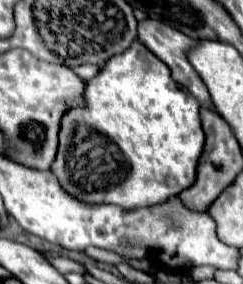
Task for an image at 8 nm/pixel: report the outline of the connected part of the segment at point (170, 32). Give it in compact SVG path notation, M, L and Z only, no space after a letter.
M145 19L139 23L137 39L155 55L159 57L173 73L173 79L189 89L189 93L203 105L211 107L211 97L207 95L207 87L199 83L199 75L195 75L195 69L191 63L187 63L185 49L189 45L195 45L195 41L181 31L175 31L173 27L167 27L165 23L159 23L155 19Z

